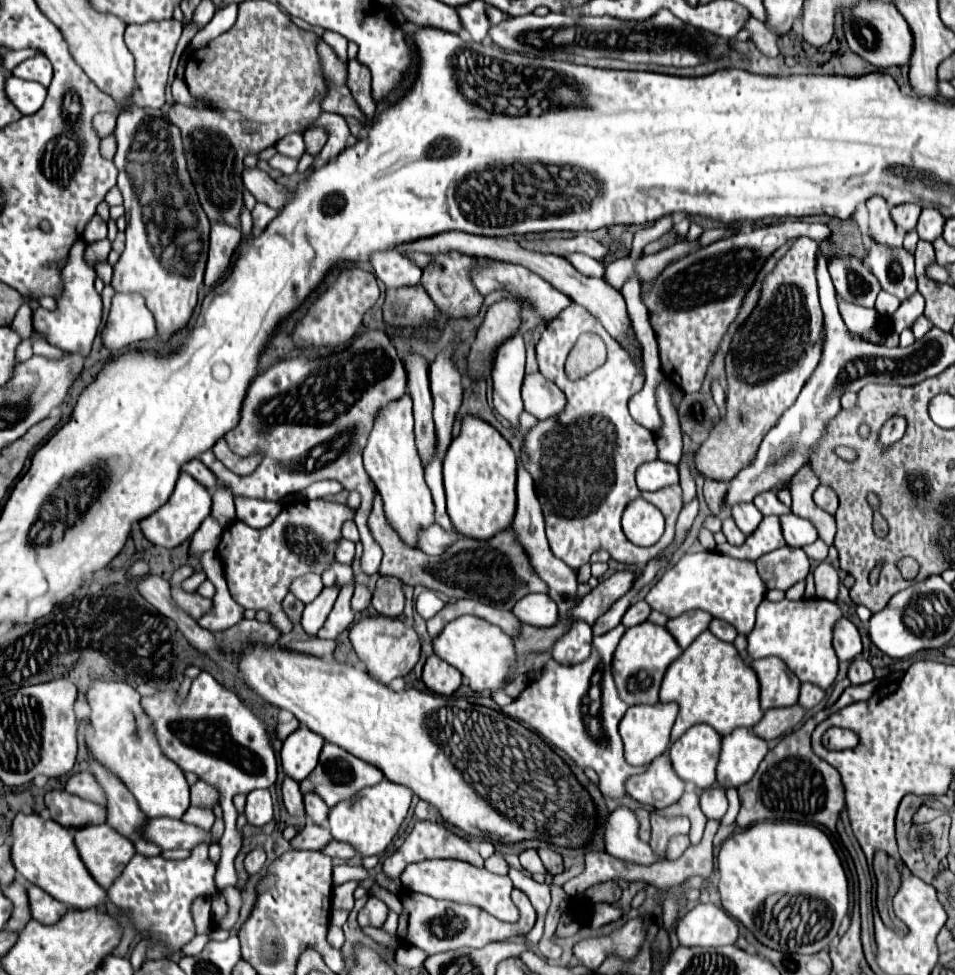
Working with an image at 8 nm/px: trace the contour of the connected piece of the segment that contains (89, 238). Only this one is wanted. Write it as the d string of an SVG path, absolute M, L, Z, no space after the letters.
M95 215L95 217L87 223L85 233L83 233L83 239L85 239L87 243L93 243L93 241L99 241L99 239L105 239L105 237L107 237L107 223L105 223L99 215Z

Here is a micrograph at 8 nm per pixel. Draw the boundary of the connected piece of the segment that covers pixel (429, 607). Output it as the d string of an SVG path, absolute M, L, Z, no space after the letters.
M423 591L423 593L417 597L415 605L417 605L417 613L419 613L423 619L431 619L437 611L441 611L443 601L441 601L433 591Z

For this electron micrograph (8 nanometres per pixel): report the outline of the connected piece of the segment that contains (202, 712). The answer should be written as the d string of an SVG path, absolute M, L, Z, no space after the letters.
M201 671L193 679L187 701L181 707L175 705L173 699L173 691L161 691L153 697L143 697L141 707L153 723L163 755L183 771L191 771L219 789L225 829L219 841L223 853L216 868L215 882L222 891L228 886L236 886L238 881L234 861L241 849L241 841L237 835L238 812L233 797L237 793L247 795L253 789L267 789L277 781L277 759L271 745L271 733L261 717L257 717L231 689L221 685L207 671Z

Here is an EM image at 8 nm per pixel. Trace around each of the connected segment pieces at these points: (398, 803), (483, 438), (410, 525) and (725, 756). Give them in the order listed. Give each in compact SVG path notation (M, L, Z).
M383 779L381 783L373 787L361 789L355 797L341 801L339 805L331 807L327 817L327 827L337 841L351 843L363 857L367 855L381 855L395 833L399 831L403 819L407 817L409 805L411 805L411 789L405 785L393 783L389 779Z
M465 417L461 433L453 439L451 447L447 449L443 461L443 479L445 479L445 493L447 493L447 513L457 533L471 537L471 539L491 539L493 535L505 531L515 517L515 477L517 477L517 455L511 445L501 437L497 429L477 417Z
M403 395L401 399L387 403L373 423L373 431L369 433L367 445L363 449L363 463L365 471L375 483L377 491L383 497L385 515L393 529L401 535L401 539L415 547L417 531L431 525L433 519L433 499L431 491L423 479L423 463L419 451L415 447L415 433L413 433L413 411L411 411L411 397Z
M735 729L727 737L723 737L721 757L717 765L717 781L723 787L739 787L747 783L755 775L767 751L767 741L753 735L751 729Z

